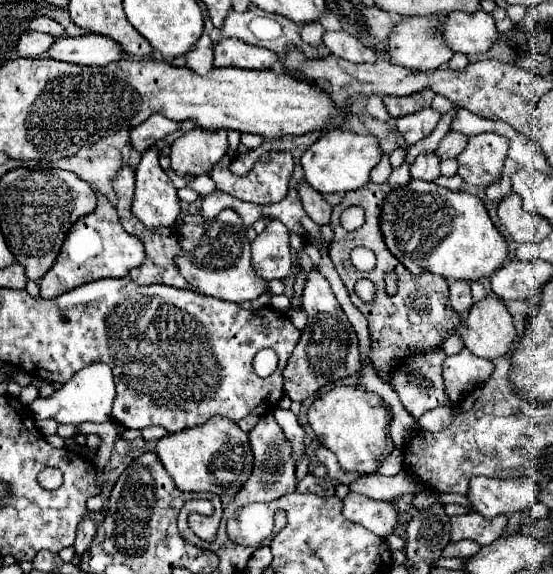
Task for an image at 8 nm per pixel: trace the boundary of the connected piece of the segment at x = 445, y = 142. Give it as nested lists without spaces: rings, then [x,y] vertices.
[[[448,131],[444,135],[444,139],[440,141],[438,149],[436,149],[436,155],[440,159],[450,159],[450,157],[458,157],[464,149],[466,149],[466,143],[468,143],[468,135],[464,133],[458,133],[458,131]]]

